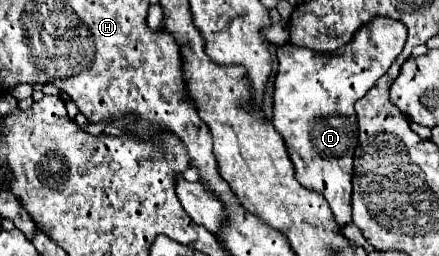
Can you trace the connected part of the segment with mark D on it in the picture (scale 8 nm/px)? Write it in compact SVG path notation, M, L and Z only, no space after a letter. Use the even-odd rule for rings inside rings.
M376 17L370 23L364 23L350 43L328 55L300 49L290 43L278 47L272 125L284 137L296 169L296 179L306 189L324 195L340 227L352 223L352 157L358 143L354 103L388 71L404 49L406 35L408 29L402 21ZM286 99L292 101L292 107L286 107Z

